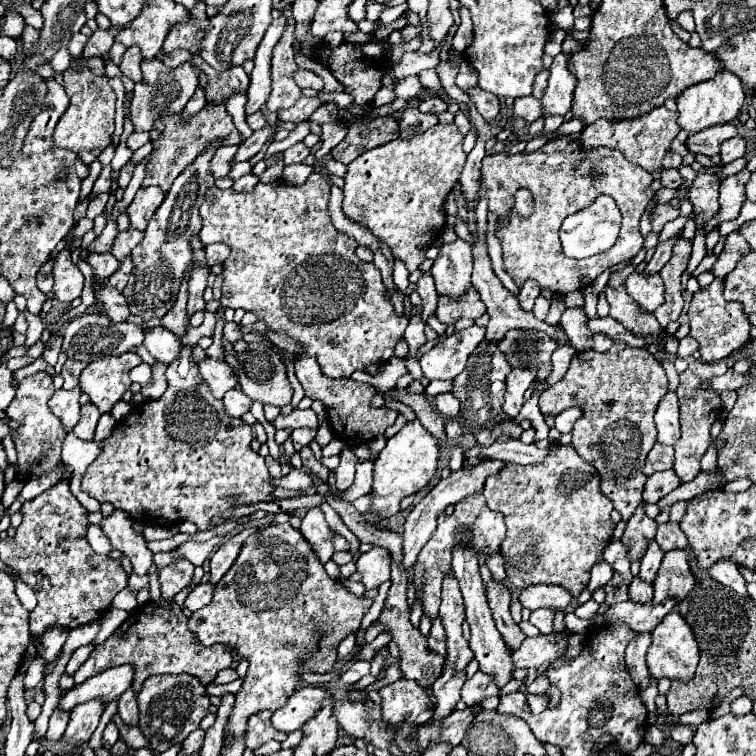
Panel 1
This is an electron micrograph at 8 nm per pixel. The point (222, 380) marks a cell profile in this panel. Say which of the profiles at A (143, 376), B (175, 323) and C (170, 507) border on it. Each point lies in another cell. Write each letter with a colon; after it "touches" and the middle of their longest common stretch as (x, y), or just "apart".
A: apart
B: apart
C: touches (207, 383)

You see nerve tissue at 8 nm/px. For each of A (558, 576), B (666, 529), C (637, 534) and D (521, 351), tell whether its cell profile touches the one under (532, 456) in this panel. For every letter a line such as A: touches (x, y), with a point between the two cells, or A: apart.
A: touches (529, 463)
B: apart
C: apart
D: apart

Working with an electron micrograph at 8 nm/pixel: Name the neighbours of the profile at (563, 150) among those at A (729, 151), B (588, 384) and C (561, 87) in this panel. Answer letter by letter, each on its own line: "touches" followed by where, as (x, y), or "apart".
A: apart
B: apart
C: apart

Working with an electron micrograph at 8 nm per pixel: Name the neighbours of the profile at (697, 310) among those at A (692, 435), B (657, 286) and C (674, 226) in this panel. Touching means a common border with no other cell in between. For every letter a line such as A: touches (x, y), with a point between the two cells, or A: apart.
A: touches (715, 361)
B: apart
C: apart

